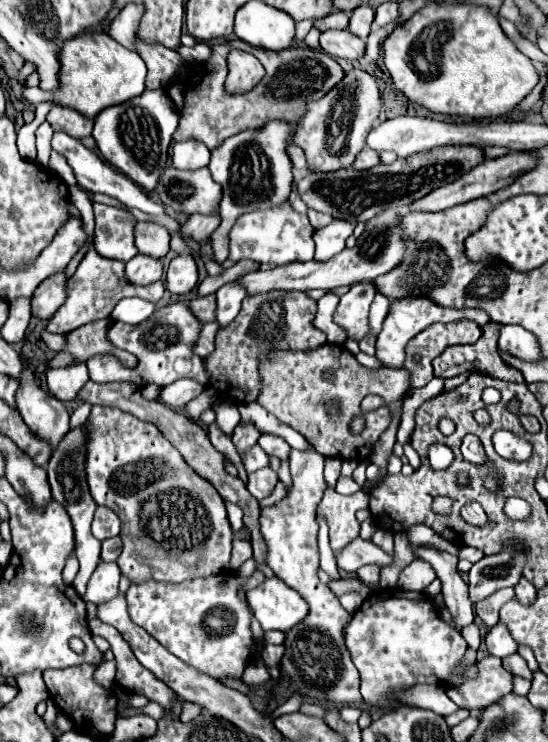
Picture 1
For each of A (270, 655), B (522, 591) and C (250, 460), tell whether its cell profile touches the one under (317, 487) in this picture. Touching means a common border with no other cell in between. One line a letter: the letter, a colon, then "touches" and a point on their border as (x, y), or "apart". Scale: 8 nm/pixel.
A: touches (281, 655)
B: apart
C: apart

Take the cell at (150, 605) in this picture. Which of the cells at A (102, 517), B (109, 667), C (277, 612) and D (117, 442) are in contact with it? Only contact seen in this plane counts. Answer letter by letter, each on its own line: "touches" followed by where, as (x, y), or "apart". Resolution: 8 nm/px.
A: apart
B: apart
C: touches (257, 585)
D: touches (182, 580)

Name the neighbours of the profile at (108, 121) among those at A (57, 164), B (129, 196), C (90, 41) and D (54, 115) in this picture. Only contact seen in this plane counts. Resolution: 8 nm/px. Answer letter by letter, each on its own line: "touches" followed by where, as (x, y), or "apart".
A: apart
B: touches (125, 175)
C: touches (118, 103)
D: touches (93, 126)

